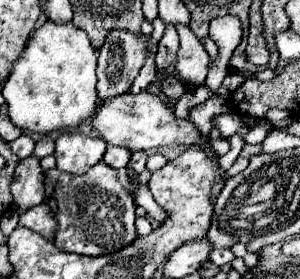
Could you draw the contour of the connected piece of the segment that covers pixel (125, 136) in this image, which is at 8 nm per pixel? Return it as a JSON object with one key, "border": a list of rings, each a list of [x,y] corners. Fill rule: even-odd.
{"border":[[[141,92],[141,94],[119,94],[103,100],[97,106],[97,112],[91,118],[91,126],[101,134],[107,144],[123,146],[131,152],[135,150],[151,150],[167,144],[199,144],[205,150],[211,150],[207,140],[199,134],[199,130],[189,120],[177,120],[173,112],[153,94]]]}

